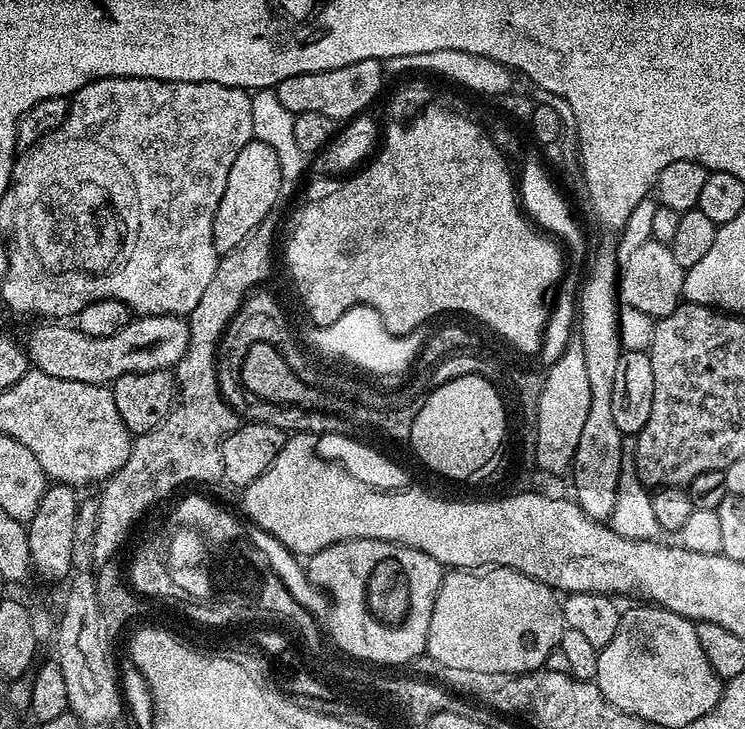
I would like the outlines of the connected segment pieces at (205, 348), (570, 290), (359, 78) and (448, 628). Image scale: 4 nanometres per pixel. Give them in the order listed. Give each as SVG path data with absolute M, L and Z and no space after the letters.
M269 218L261 222L248 237L239 244L233 252L223 253L216 261L214 278L210 278L210 286L198 301L198 306L188 313L188 345L182 358L176 363L174 369L174 399L171 410L146 434L135 437L132 449L126 458L126 462L114 475L103 481L99 489L100 496L96 500L98 518L94 526L94 538L92 539L91 554L97 565L103 566L113 559L112 555L120 548L120 543L128 536L128 531L136 524L136 519L147 508L155 506L159 500L164 500L175 488L183 484L212 484L224 480L224 467L222 466L222 450L220 443L234 430L238 430L242 419L222 396L219 390L219 382L216 377L216 348L219 340L227 328L227 324L234 318L235 312L243 305L252 293L256 292L272 276L274 264L272 264L272 239L276 236L275 219Z
M532 160L521 172L518 172L518 199L525 216L540 229L552 237L560 245L564 258L564 275L558 281L558 291L555 293L556 305L551 305L548 322L544 326L544 342L540 346L539 359L545 360L545 365L552 365L562 358L569 344L574 340L574 325L578 320L578 293L582 287L582 272L584 255L588 252L588 240L584 237L584 228L580 220L572 216L572 208L564 197L564 192L552 181L552 176L539 164Z
M359 60L350 62L350 66L338 66L334 70L318 70L306 74L294 74L294 78L282 78L275 86L278 102L286 106L293 116L298 114L326 114L337 122L347 122L353 116L369 111L376 95L384 88L386 68L378 60Z
M493 568L487 570L452 570L444 577L434 602L434 610L430 614L430 630L428 631L427 655L433 656L442 666L454 666L457 670L482 670L486 674L498 674L507 672L519 674L522 672L535 672L543 669L546 658L558 647L560 635L564 633L566 625L564 622L564 609L557 593L548 588L542 582L530 578L526 574L516 572L512 568Z

